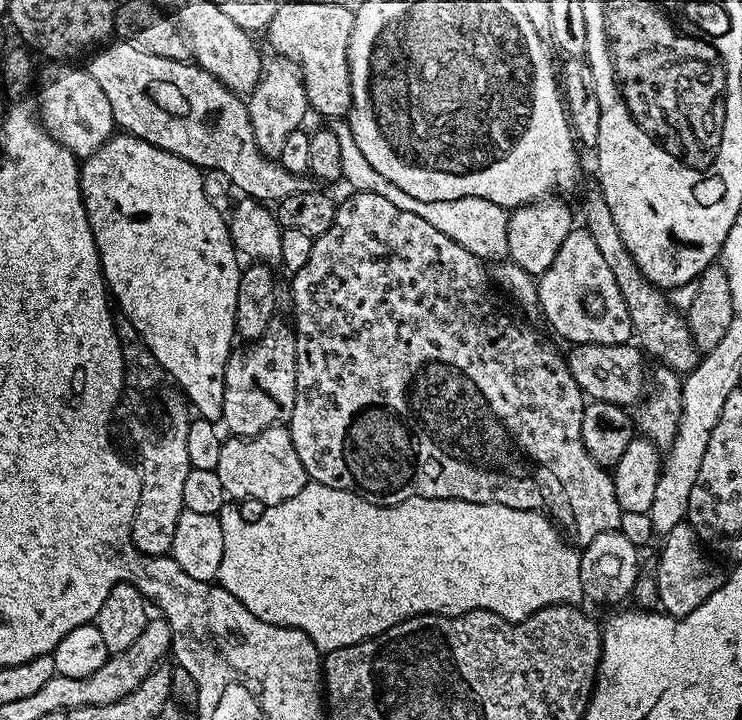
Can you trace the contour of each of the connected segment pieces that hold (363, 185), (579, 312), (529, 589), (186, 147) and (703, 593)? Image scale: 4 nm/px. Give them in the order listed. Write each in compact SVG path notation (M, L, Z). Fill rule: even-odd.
M333 119L328 128L335 134L340 143L343 181L348 182L353 191L381 194L384 198L389 199L394 206L397 206L398 210L407 210L412 214L417 214L420 218L425 218L430 226L437 227L442 234L453 238L464 249L470 250L480 259L500 260L507 255L508 217L510 215L507 209L490 202L489 199L474 198L473 196L447 199L441 202L424 202L420 198L413 198L410 194L406 194L406 190L401 190L394 185L394 182L383 178L382 174L374 170L370 162L367 162L358 148L358 144L354 141L352 128L345 119Z
M583 226L573 227L570 234L562 242L558 254L554 254L554 262L550 262L550 270L538 277L536 286L538 308L544 311L548 324L569 345L578 344L626 344L633 339L630 310L626 310L626 302L622 298L622 290L618 290L618 282L614 282L614 274L610 274L610 266L606 266L594 238L590 238L588 229Z
M311 482L298 490L294 498L286 498L286 502L265 507L261 511L264 513L257 520L248 521L235 507L239 508L235 503L228 502L228 505L218 512L222 526L222 566L218 583L230 590L230 594L234 594L234 598L238 598L238 602L242 602L242 606L246 606L250 614L254 614L254 618L262 618L262 622L270 622L283 628L302 630L302 634L306 634L310 642L314 642L314 646L324 654L361 644L362 641L390 630L390 626L408 620L411 616L461 616L474 610L486 610L506 618L511 624L519 624L521 620L530 618L530 614L546 606L579 605L585 599L580 577L580 552L561 535L557 525L547 515L539 512L527 512L501 504L471 504L461 500L430 498L410 498L401 504L385 506L366 502L346 490L334 490L330 486Z
M123 42L105 43L97 47L87 60L86 71L90 78L94 78L94 82L98 82L102 94L106 94L115 127L127 135L142 138L178 158L189 160L201 170L213 168L216 172L224 172L225 178L232 180L233 186L241 188L244 191L241 193L250 200L279 202L290 194L305 192L310 187L303 175L286 171L279 162L258 150L258 142L254 142L254 126L250 126L247 103L194 62L187 59L172 61L170 58L145 54L137 47Z
M685 522L674 526L674 530L666 533L663 540L664 545L660 548L660 561L654 569L660 599L659 607L667 615L682 618L698 606L702 606L702 602L706 602L706 598L710 598L710 594L714 594L714 590L720 588L722 571L720 572L719 566L715 564L717 561L701 547L700 540L696 537L691 524Z

